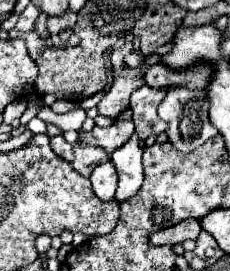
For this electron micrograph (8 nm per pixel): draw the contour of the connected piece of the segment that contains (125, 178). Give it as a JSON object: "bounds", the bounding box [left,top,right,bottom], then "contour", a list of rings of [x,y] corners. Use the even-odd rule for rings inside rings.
{"bounds":[110,135,144,203],"contour":[[[132,135],[124,147],[114,151],[110,155],[110,161],[116,165],[118,171],[118,189],[114,199],[118,203],[134,197],[144,181],[144,169],[142,169],[142,147],[138,143],[138,137]]]}

